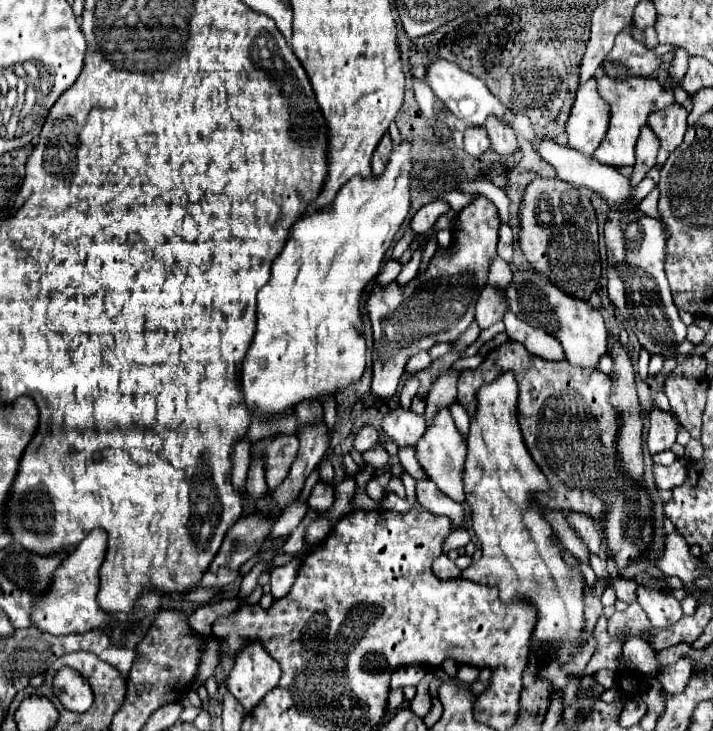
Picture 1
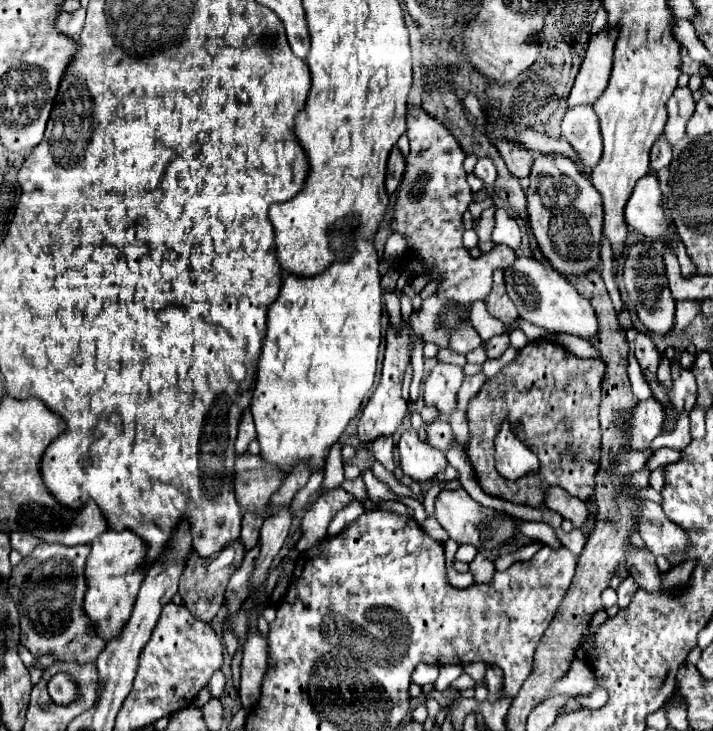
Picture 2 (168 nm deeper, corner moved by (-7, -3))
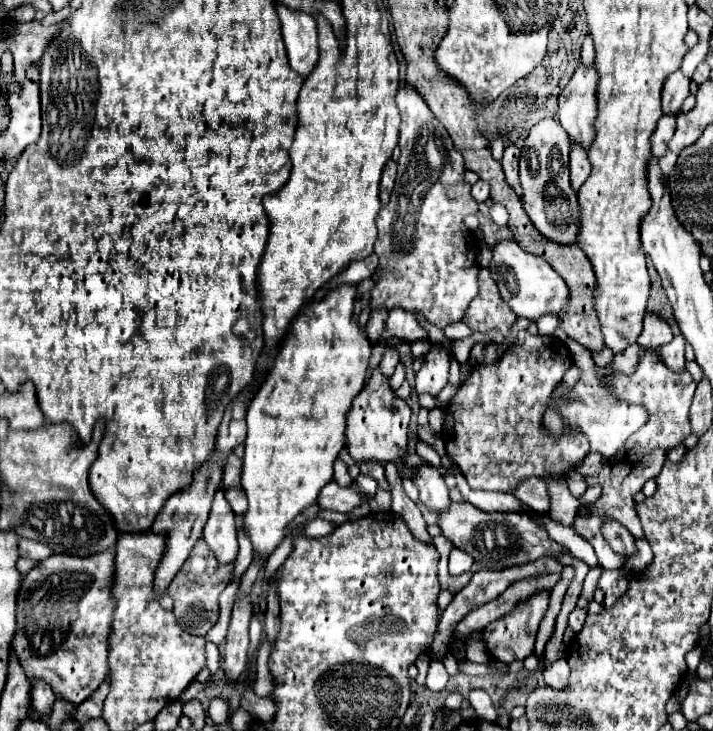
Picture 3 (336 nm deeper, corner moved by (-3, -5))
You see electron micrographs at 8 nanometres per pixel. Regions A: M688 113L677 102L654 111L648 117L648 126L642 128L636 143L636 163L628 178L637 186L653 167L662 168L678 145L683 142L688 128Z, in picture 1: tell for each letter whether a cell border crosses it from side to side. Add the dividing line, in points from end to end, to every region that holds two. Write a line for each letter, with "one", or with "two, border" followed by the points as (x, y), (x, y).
A: two, border (648, 125), (657, 137), (659, 144), (654, 163), (656, 165)

